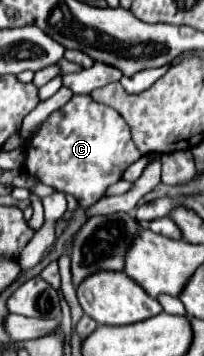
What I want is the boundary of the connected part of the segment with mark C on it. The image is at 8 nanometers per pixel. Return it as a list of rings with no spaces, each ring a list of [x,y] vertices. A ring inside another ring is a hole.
[[[81,94],[55,110],[31,134],[25,148],[25,172],[55,192],[71,194],[81,208],[89,208],[105,196],[109,186],[121,180],[127,166],[137,162],[139,156],[141,152],[135,148],[121,114],[107,104],[95,102],[89,94]]]

